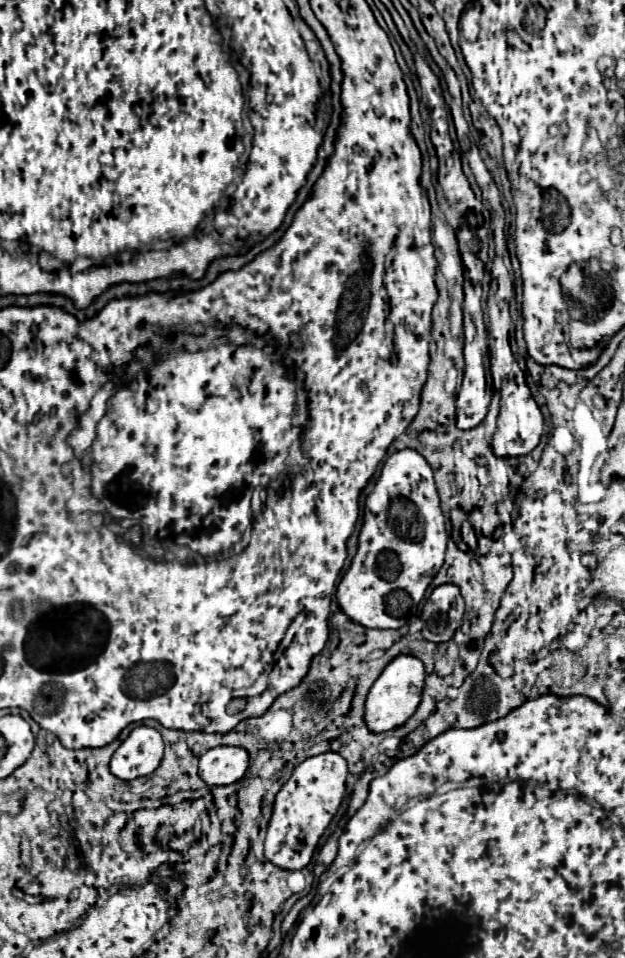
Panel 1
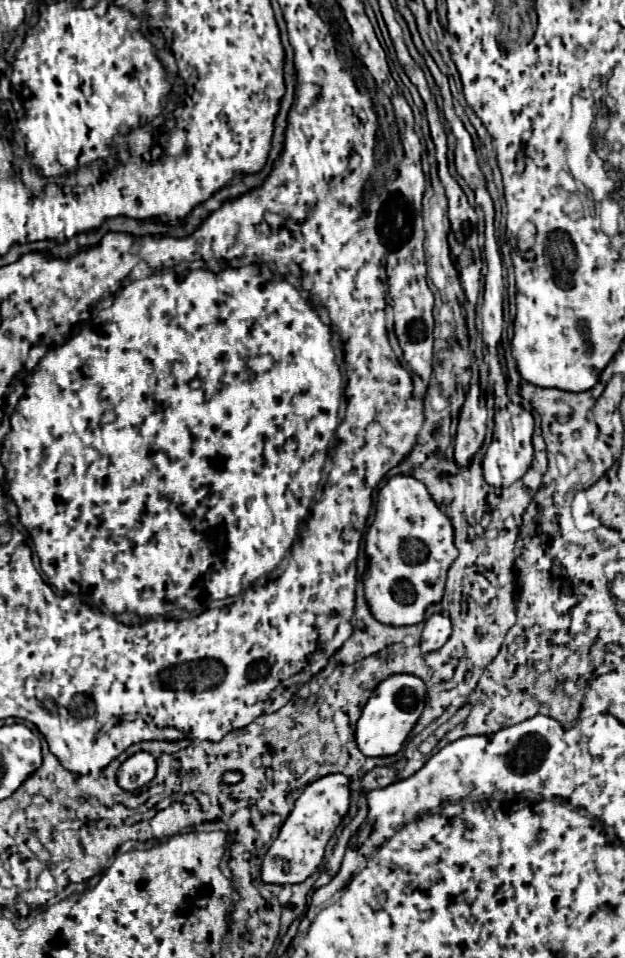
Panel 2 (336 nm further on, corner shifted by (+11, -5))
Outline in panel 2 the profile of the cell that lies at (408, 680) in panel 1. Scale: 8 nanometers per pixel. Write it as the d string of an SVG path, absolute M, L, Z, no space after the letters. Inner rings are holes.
M394 674L378 684L372 698L362 710L362 716L356 724L356 742L358 750L364 756L394 756L400 752L404 740L412 732L426 704L426 686L418 676L412 674Z

